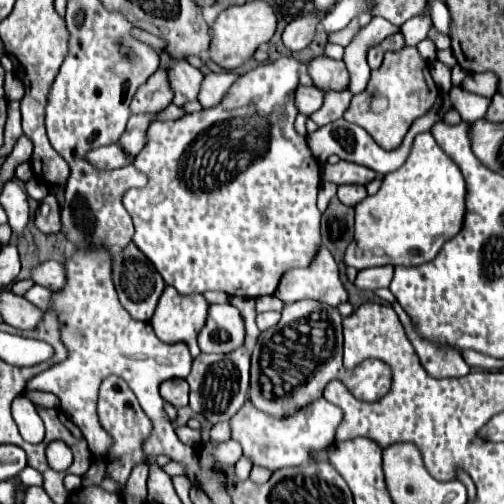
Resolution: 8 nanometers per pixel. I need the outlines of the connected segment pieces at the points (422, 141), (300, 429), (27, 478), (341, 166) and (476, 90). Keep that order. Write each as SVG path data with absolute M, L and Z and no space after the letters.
M424 132L414 138L408 160L398 170L386 174L380 190L374 196L366 196L354 210L356 230L352 244L346 248L344 264L362 270L356 276L356 288L374 292L390 286L392 266L430 262L444 242L460 232L466 210L466 182L460 176L460 168L440 150L432 134Z
M324 398L312 402L304 410L298 410L294 416L288 416L284 420L268 418L268 414L260 414L260 410L246 402L240 412L230 418L230 432L232 440L242 446L242 452L252 462L252 466L262 466L270 472L276 472L280 468L308 464L318 452L326 450L334 442L336 424L340 418L342 412Z
M26 466L22 472L20 472L20 480L26 484L26 486L42 486L42 476L38 470Z
M340 160L338 164L322 164L322 180L334 182L334 184L368 184L374 180L376 174L368 170L366 166L352 164L346 160Z
M468 74L462 84L460 84L462 90L468 90L472 94L478 94L478 96L486 96L486 98L492 98L496 94L496 76L494 74Z

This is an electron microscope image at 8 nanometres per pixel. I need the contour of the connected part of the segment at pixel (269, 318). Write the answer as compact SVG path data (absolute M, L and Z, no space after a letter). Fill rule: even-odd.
M262 312L256 316L258 328L272 328L278 324L278 320L280 320L280 312Z

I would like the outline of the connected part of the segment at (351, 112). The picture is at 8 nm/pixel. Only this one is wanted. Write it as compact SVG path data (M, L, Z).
M406 46L402 50L384 54L382 66L372 70L368 86L352 98L348 110L344 112L344 118L352 124L362 126L384 150L394 150L396 146L400 146L400 140L408 132L410 124L432 108L438 94L440 90L430 76L428 64L420 58L416 48Z

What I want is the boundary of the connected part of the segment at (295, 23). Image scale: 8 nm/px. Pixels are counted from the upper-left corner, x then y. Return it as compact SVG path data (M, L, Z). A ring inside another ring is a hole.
M310 12L310 14L304 14L304 16L298 16L294 18L286 28L284 28L284 34L282 34L282 42L288 50L292 52L298 52L298 50L304 50L314 34L316 34L316 26L320 22L320 14L318 12Z

